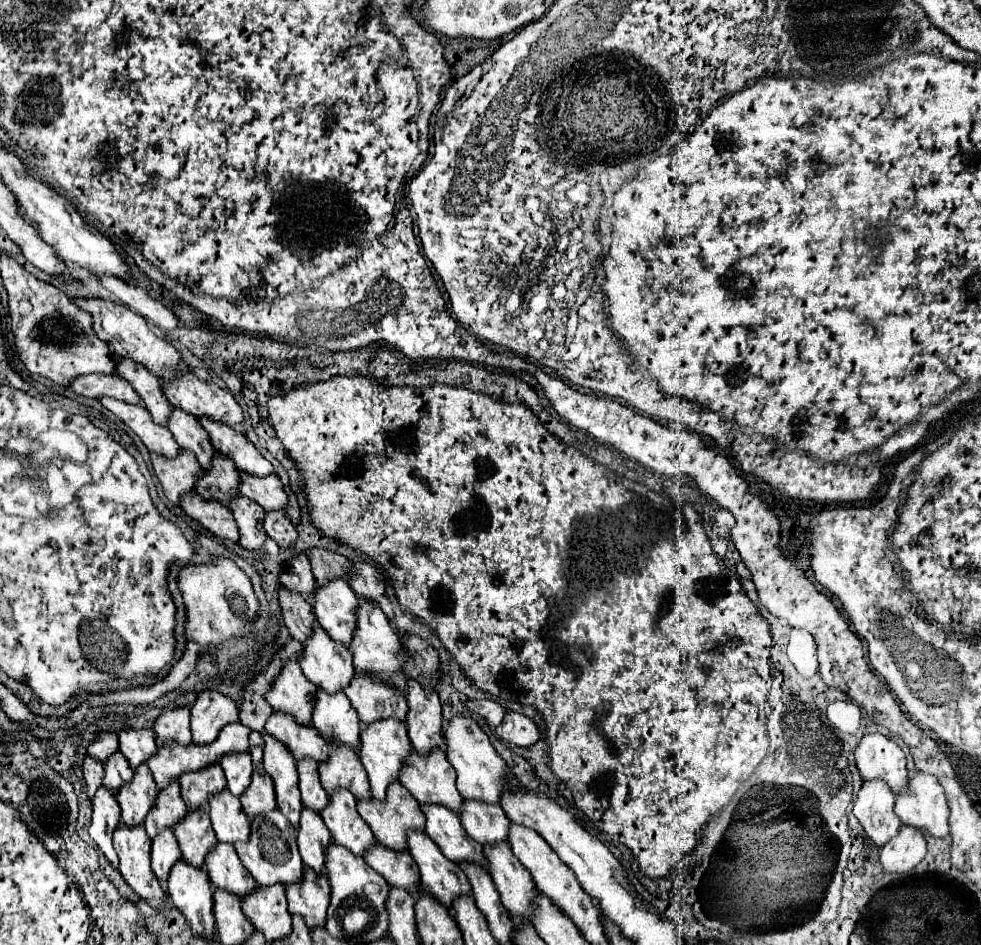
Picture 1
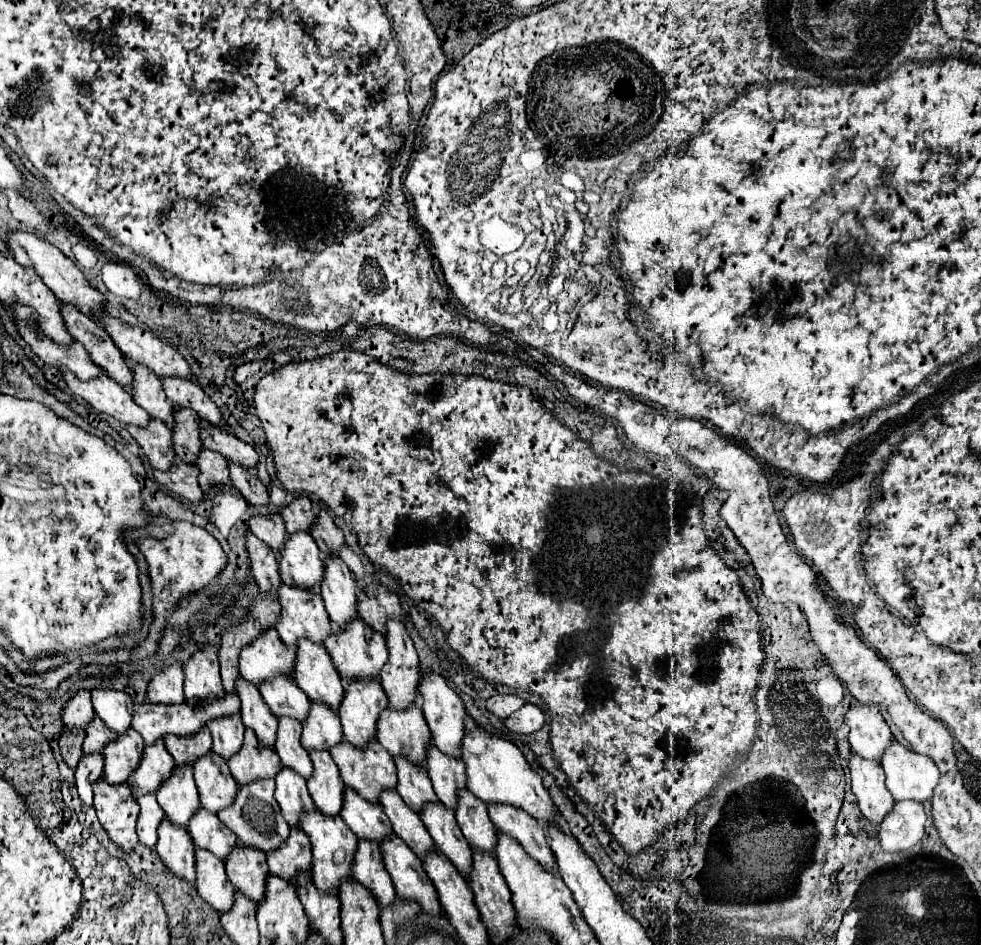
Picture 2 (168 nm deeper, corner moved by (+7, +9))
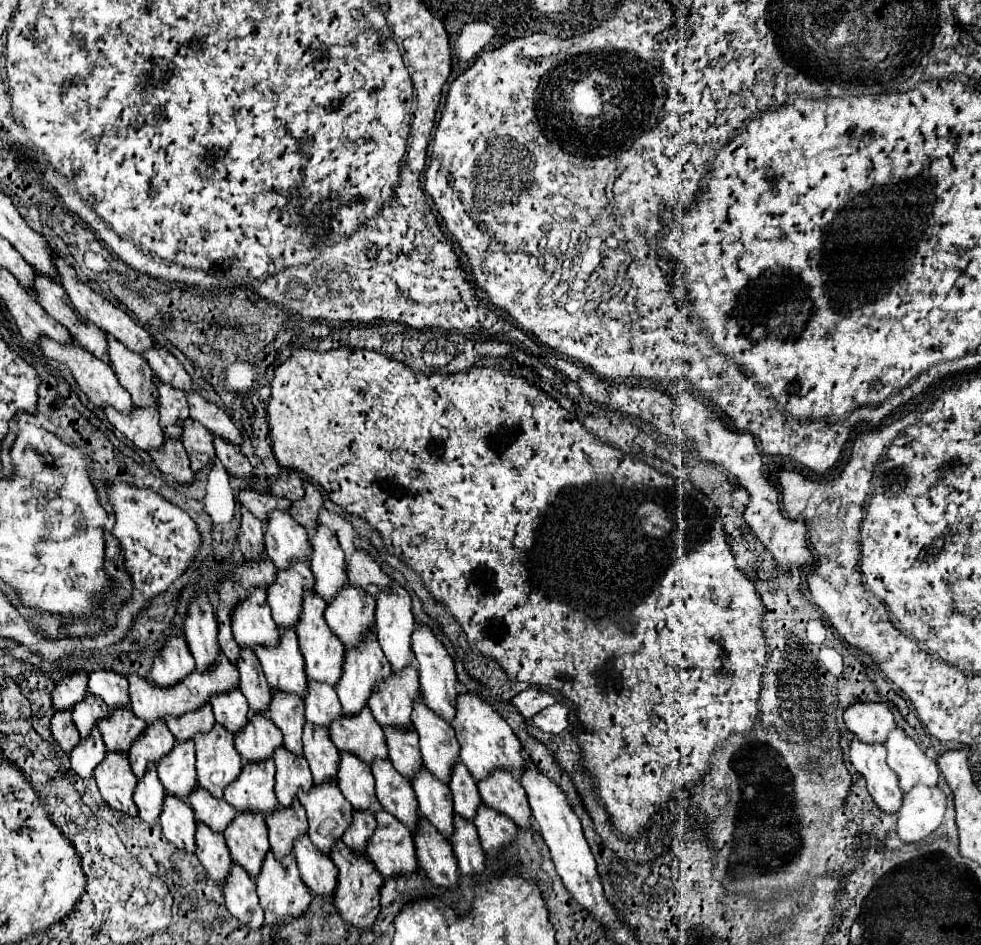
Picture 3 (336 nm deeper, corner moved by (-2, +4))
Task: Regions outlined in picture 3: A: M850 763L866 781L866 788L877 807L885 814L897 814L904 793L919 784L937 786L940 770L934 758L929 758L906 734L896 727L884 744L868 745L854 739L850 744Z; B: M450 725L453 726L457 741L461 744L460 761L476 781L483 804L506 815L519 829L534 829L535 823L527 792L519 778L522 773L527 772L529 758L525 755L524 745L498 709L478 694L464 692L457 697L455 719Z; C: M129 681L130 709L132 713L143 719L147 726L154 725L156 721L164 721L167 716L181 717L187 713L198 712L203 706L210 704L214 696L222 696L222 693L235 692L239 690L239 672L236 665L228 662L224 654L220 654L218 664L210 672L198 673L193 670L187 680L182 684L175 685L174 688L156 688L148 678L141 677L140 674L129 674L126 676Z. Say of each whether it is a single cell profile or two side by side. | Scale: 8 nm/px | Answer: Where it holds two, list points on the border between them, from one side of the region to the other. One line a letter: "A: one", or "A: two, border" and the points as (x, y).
A: two, border (884, 743), (886, 764), (894, 772), (898, 786), (904, 792)
B: two, border (518, 777), (511, 772), (495, 770), (477, 783)
C: one

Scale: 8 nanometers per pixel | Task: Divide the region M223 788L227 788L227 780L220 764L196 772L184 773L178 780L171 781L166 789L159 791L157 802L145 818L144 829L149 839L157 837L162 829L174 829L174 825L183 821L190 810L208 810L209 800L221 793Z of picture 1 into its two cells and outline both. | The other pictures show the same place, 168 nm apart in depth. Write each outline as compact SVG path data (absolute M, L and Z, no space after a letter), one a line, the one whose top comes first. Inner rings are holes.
M220 764L184 773L178 778L181 798L189 810L208 810L209 800L227 788L225 772Z
M173 780L166 789L160 790L157 802L145 818L144 829L149 839L157 837L162 829L174 829L190 810L181 798L178 780Z

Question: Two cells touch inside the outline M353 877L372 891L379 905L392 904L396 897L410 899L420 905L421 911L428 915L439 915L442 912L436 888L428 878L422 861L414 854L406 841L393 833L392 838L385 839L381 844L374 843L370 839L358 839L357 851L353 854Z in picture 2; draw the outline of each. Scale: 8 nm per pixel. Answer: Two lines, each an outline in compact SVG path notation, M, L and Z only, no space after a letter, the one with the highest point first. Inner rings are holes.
M393 833L392 838L379 844L382 862L390 875L396 894L420 905L421 911L428 915L442 912L436 888L428 878L422 861L414 854L406 841Z
M358 839L357 851L353 854L352 871L352 880L371 890L379 905L388 906L398 897L382 862L379 844L374 841Z

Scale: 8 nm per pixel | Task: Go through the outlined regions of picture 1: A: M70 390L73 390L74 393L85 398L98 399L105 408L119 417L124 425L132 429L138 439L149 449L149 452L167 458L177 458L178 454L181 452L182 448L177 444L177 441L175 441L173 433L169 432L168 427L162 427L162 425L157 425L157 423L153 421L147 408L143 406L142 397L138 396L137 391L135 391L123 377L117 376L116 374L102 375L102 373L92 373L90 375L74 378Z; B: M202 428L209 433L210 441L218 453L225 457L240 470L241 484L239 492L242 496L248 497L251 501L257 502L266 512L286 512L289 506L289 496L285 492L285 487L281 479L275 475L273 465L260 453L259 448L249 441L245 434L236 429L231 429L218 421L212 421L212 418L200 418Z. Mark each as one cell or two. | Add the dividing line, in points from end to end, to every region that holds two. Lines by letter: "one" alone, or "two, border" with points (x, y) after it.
A: two, border (98, 399), (102, 396), (110, 396), (130, 404), (142, 405)
B: two, border (241, 471), (243, 470), (257, 477), (267, 476), (270, 473), (274, 474)

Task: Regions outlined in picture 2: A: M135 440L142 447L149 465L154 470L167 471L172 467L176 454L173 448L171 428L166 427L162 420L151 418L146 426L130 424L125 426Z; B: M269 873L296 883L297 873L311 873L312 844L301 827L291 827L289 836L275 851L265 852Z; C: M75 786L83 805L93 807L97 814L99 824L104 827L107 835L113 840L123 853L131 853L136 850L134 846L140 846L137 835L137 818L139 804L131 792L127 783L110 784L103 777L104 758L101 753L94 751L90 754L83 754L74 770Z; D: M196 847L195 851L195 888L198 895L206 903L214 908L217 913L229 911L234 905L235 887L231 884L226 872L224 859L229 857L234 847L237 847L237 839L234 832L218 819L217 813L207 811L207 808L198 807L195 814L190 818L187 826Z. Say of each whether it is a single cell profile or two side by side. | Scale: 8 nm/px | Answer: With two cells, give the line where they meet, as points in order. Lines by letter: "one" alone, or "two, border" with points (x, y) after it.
A: one
B: one
C: two, border (102, 777), (92, 785), (93, 806)
D: two, border (196, 847), (204, 847), (223, 861)

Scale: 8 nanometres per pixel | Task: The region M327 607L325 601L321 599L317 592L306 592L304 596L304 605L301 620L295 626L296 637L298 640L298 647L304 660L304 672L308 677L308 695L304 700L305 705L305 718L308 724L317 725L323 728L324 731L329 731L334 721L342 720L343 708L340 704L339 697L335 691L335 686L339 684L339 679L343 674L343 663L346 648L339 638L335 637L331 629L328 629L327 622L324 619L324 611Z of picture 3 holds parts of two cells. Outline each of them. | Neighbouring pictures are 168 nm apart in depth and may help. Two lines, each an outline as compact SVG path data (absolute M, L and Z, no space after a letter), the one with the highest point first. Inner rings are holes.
M306 592L301 620L295 626L298 647L304 660L304 672L308 680L331 685L334 688L339 684L343 674L343 663L346 648L339 638L335 637L331 629L328 629L324 619L324 611L327 607L317 592Z
M308 680L307 685L308 695L304 700L306 722L329 731L334 721L342 720L343 716L337 692L324 683Z

